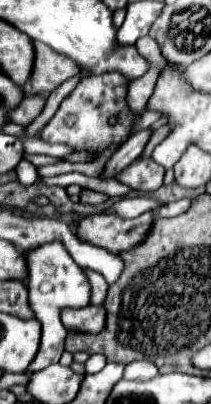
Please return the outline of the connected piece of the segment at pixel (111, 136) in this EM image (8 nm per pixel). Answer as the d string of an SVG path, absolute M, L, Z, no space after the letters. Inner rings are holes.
M118 73L106 75L84 75L76 89L62 101L56 115L40 131L40 139L46 143L66 143L76 151L86 151L98 157L110 143L124 141L132 125L132 111L126 105L126 87L128 81ZM110 117L118 117L116 127L108 127Z

